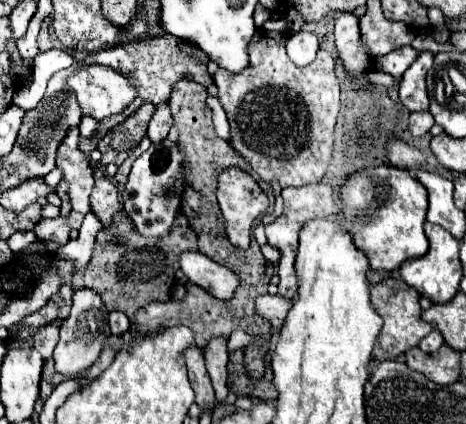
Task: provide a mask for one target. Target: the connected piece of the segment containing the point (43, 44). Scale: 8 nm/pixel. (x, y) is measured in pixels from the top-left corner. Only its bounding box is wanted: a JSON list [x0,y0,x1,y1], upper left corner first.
[38,16,52,52]

